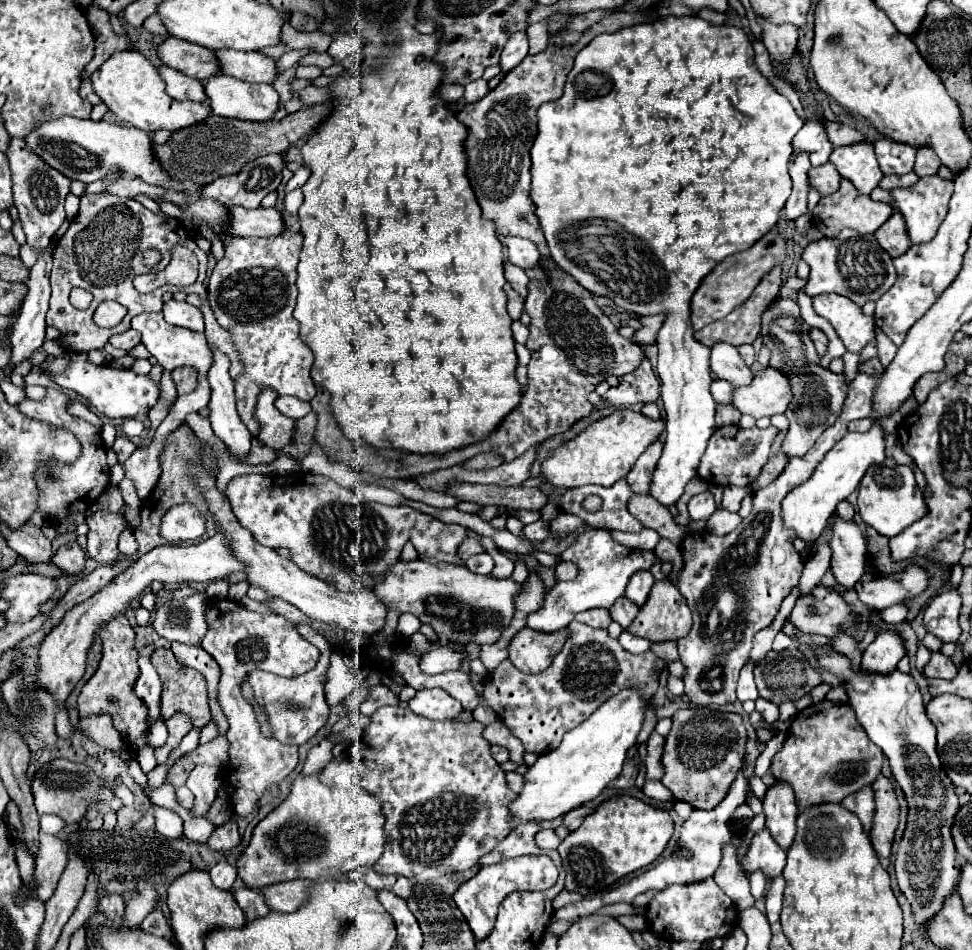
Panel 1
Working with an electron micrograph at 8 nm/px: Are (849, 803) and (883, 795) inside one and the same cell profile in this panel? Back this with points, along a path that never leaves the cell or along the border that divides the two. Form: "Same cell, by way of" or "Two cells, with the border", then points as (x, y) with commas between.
Two cells, with the border (869, 834), (872, 829), (875, 810), (874, 793), (871, 786)

